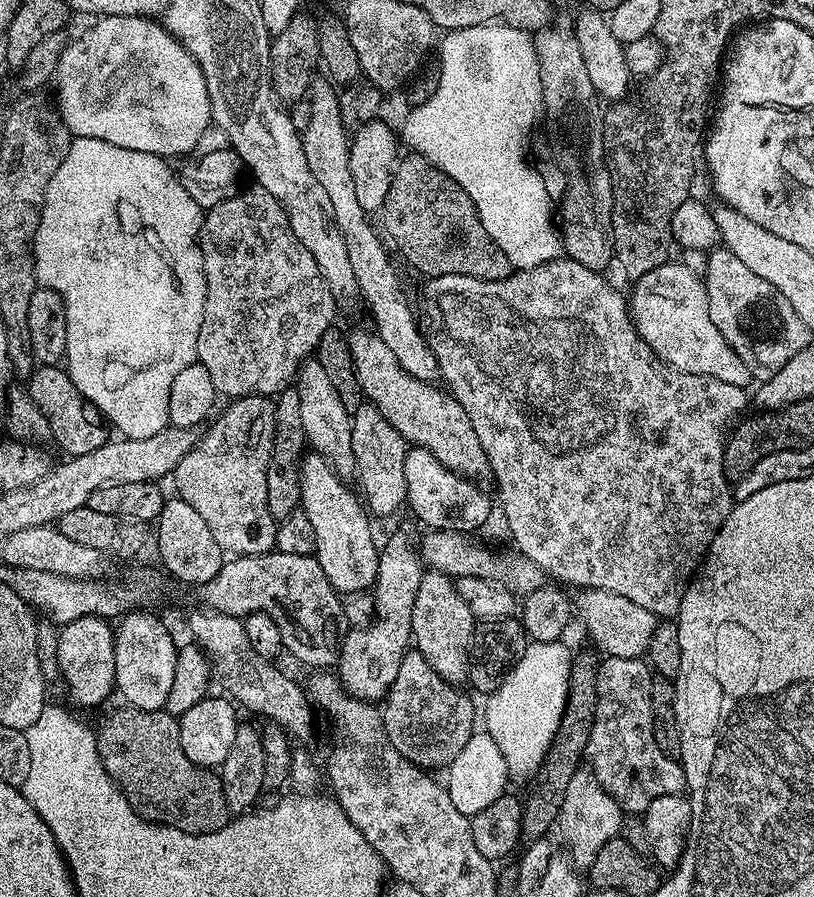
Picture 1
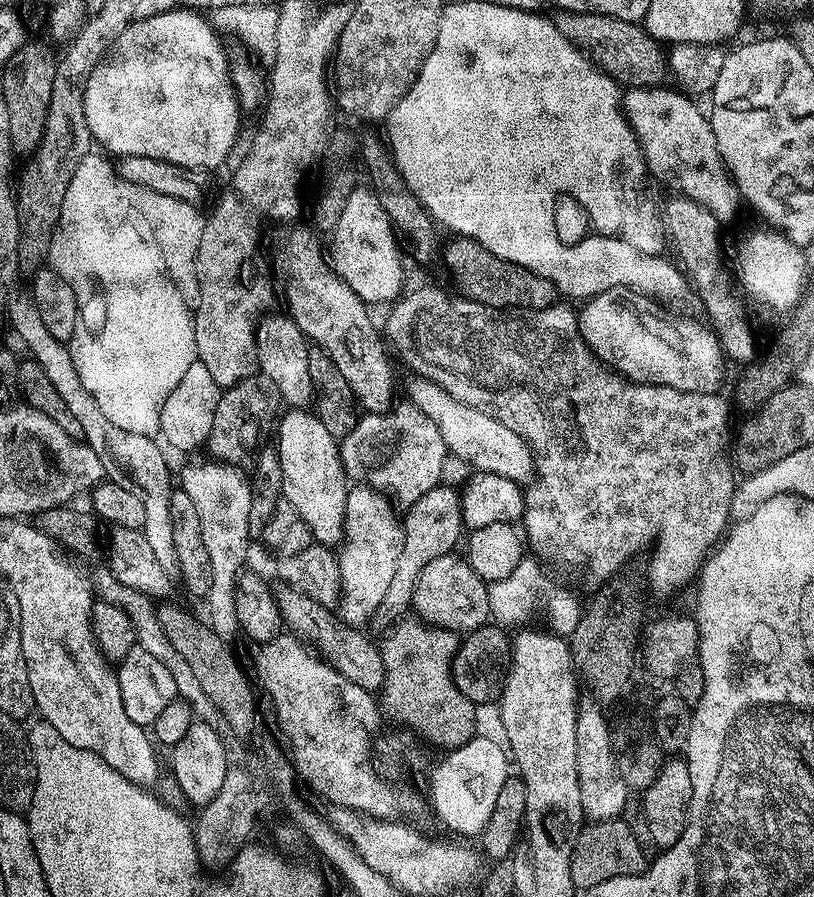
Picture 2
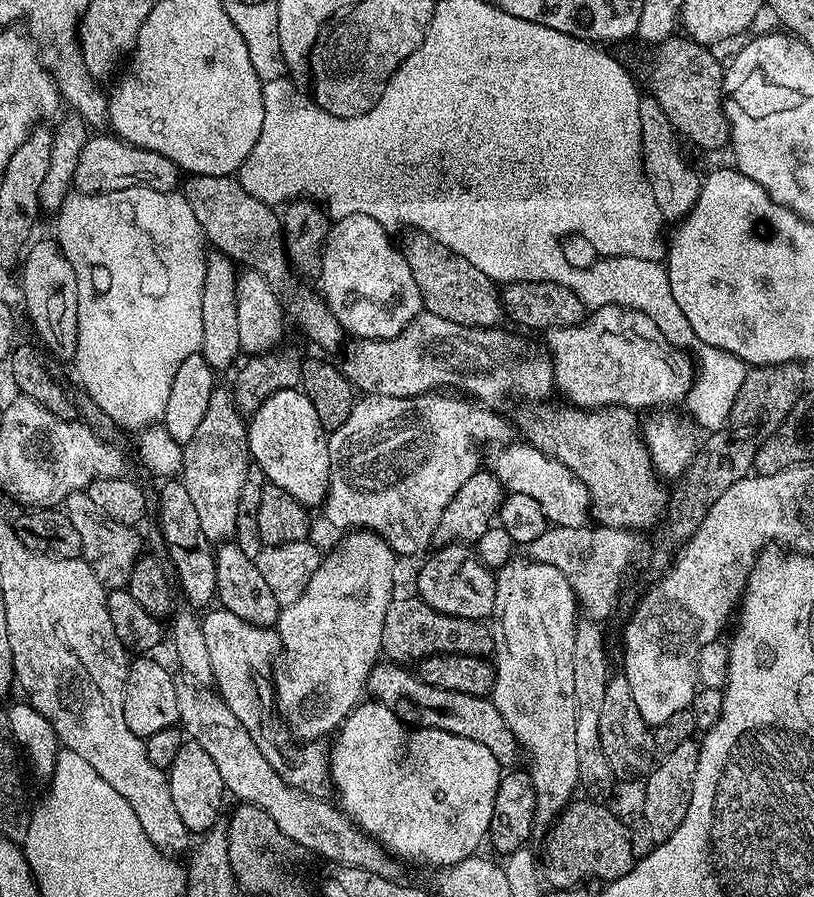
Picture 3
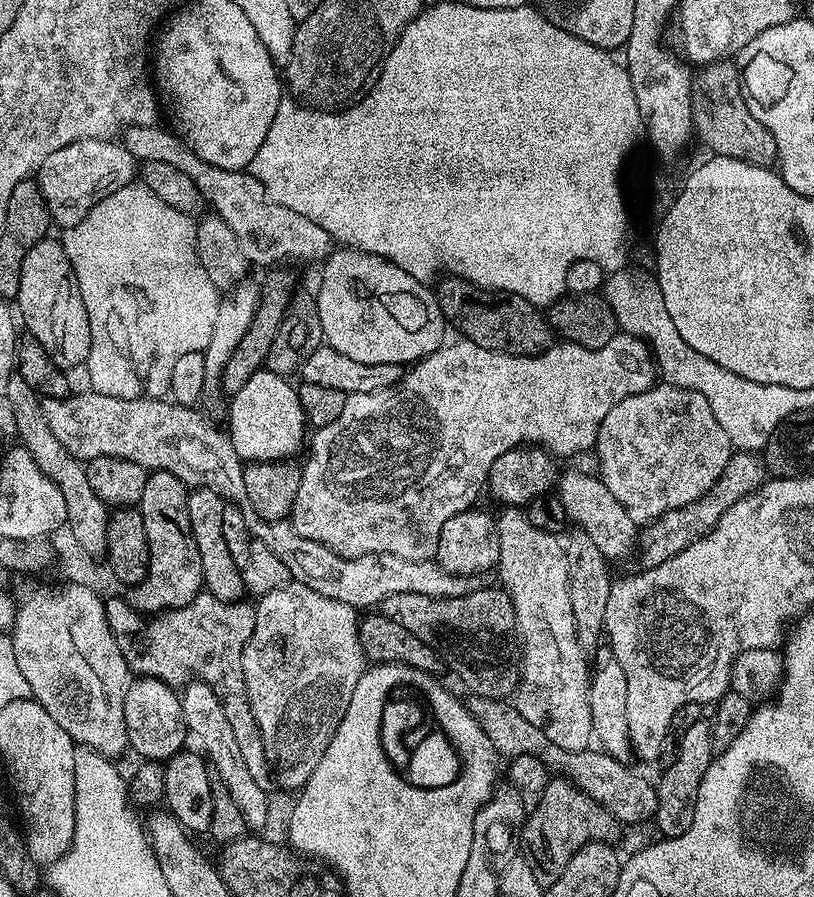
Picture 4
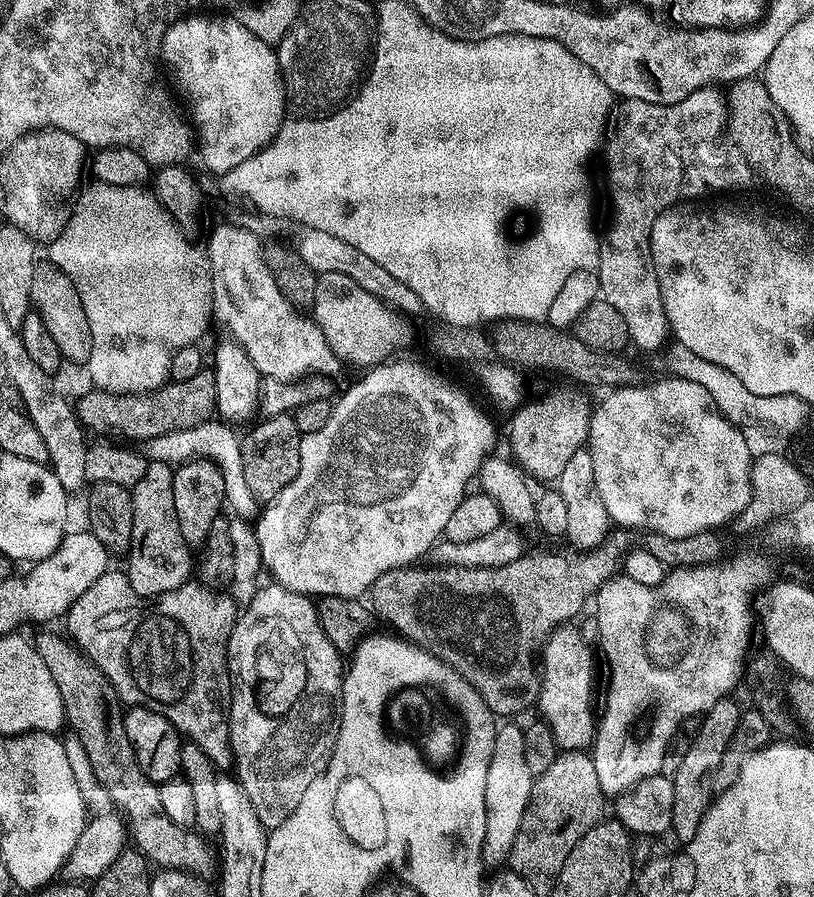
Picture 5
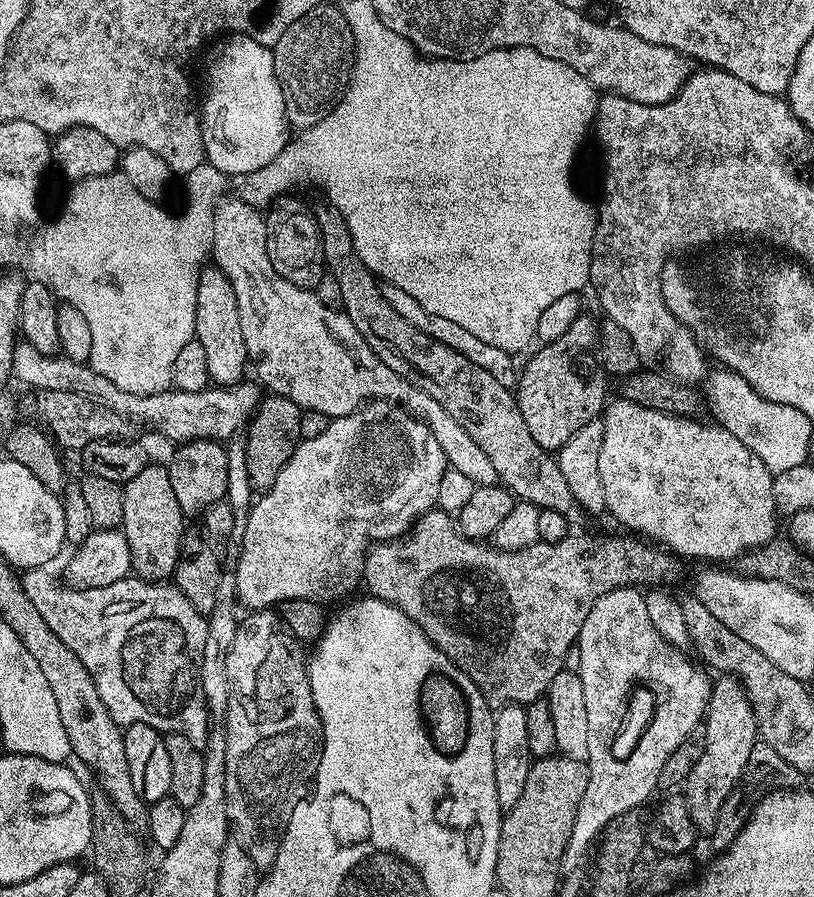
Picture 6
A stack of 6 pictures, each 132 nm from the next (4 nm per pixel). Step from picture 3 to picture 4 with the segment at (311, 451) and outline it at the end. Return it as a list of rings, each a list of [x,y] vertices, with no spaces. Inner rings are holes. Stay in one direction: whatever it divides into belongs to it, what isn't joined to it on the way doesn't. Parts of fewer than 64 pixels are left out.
[[[261,370],[242,386],[242,390],[231,393],[232,405],[228,408],[228,426],[226,433],[232,439],[234,450],[245,462],[255,462],[257,460],[287,460],[293,459],[292,455],[303,449],[306,444],[306,421],[304,411],[300,405],[300,394],[295,387],[288,385],[289,381],[285,377],[274,374],[267,370]]]

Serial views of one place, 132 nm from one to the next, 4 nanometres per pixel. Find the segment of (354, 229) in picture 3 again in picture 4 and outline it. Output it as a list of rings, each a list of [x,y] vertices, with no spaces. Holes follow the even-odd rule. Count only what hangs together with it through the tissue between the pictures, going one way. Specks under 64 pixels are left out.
[[[347,246],[335,249],[322,264],[322,280],[316,289],[316,305],[327,347],[362,365],[408,366],[436,352],[445,340],[448,324],[435,293],[421,280],[416,280],[398,266],[380,256]]]

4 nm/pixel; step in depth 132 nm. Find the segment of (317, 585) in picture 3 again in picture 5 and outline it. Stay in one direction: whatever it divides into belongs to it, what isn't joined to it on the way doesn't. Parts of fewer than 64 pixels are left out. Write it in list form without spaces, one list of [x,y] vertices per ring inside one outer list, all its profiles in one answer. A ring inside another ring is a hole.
[[[268,582],[265,588],[260,588],[252,596],[248,605],[243,605],[242,611],[236,617],[236,625],[228,639],[228,674],[232,678],[232,695],[228,705],[228,729],[232,743],[232,759],[234,761],[234,776],[240,782],[242,790],[246,792],[258,820],[268,830],[276,828],[290,814],[294,814],[294,806],[302,802],[302,794],[306,794],[306,786],[314,782],[326,770],[336,745],[336,735],[340,732],[340,706],[344,694],[344,674],[346,671],[345,657],[336,649],[334,642],[326,638],[324,628],[320,624],[320,615],[316,612],[313,597],[303,596],[281,584]]]

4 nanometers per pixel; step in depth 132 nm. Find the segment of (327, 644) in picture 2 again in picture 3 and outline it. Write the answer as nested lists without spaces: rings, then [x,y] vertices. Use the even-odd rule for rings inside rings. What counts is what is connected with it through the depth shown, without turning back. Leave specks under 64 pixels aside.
[[[377,661],[368,675],[367,691],[373,692],[376,695],[373,697],[390,709],[395,709],[396,704],[404,704],[407,700],[415,702],[426,715],[432,718],[427,720],[427,727],[446,730],[448,733],[470,738],[471,741],[481,742],[482,746],[486,746],[503,767],[508,768],[521,763],[519,760],[522,760],[522,749],[520,743],[514,738],[514,730],[506,726],[505,719],[489,697],[430,686],[429,683],[422,682],[413,671],[411,673],[404,668],[407,667],[397,661]]]

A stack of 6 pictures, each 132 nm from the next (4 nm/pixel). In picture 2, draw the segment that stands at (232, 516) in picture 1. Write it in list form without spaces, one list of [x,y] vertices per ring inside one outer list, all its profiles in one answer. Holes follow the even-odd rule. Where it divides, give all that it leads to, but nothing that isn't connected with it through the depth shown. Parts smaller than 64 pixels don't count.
[[[263,374],[242,378],[242,382],[223,389],[214,412],[212,432],[206,443],[207,450],[216,455],[213,457],[217,461],[226,464],[240,466],[243,460],[251,461],[258,448],[256,439],[260,436],[260,420],[271,414],[272,403],[277,403],[277,400],[274,382],[270,382],[270,378]]]

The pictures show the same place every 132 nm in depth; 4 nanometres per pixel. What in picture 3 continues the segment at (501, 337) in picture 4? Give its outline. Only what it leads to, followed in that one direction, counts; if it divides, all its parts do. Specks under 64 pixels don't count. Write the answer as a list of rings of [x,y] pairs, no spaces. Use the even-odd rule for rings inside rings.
[[[417,232],[409,236],[402,251],[420,290],[425,311],[471,328],[493,328],[503,321],[503,297],[495,281],[433,236]]]

